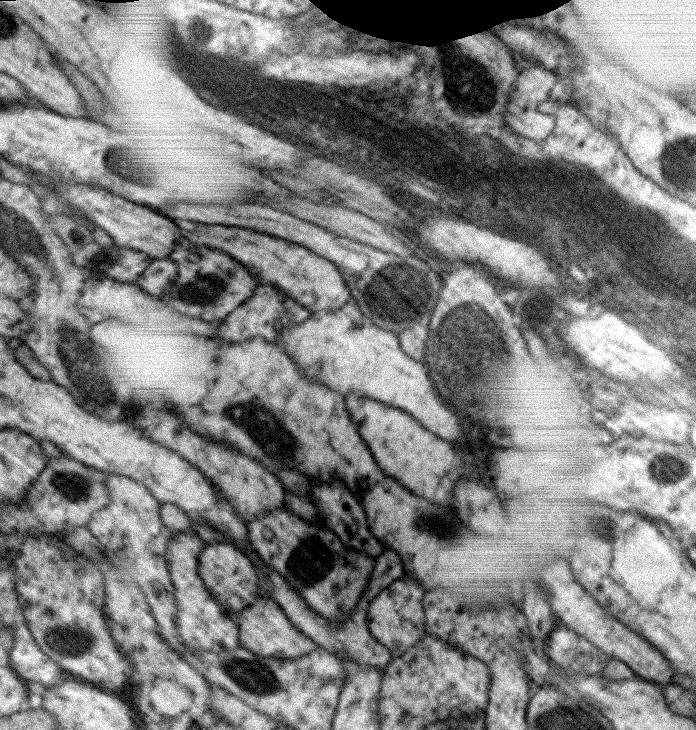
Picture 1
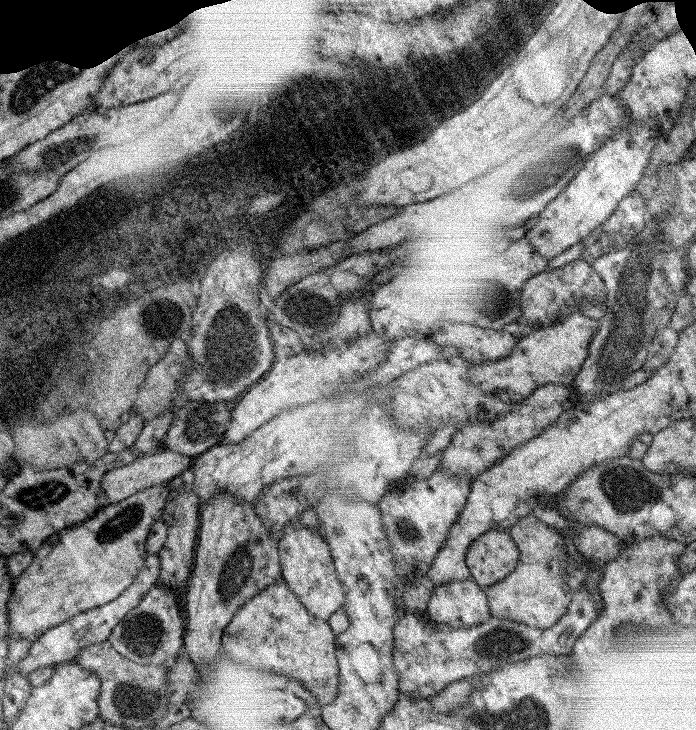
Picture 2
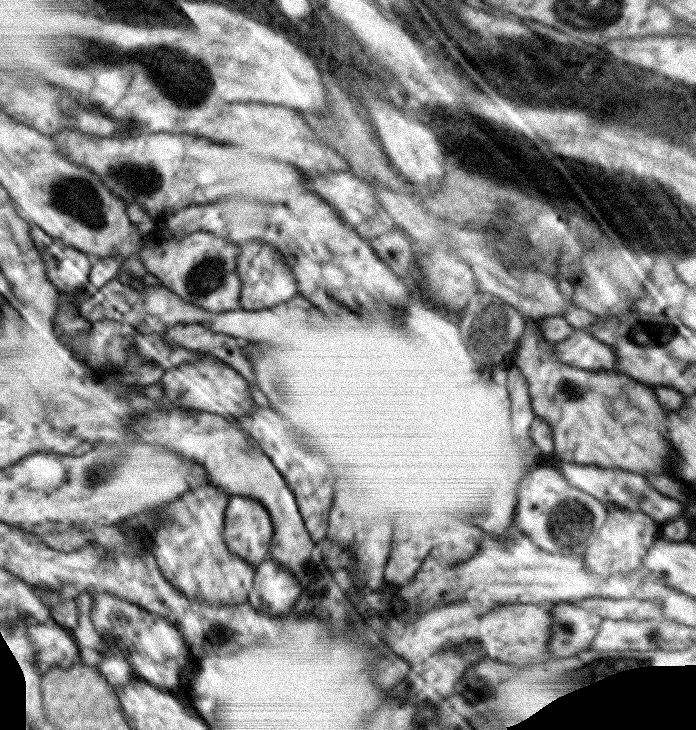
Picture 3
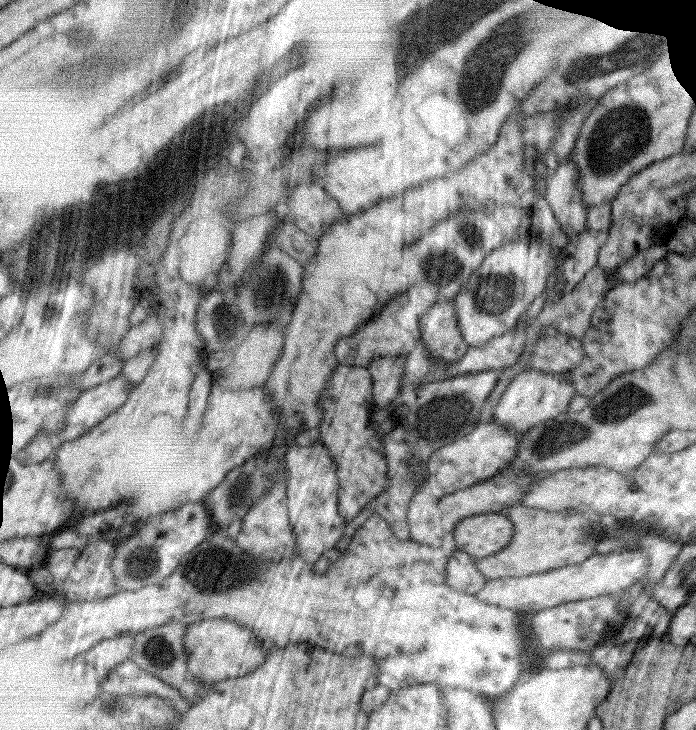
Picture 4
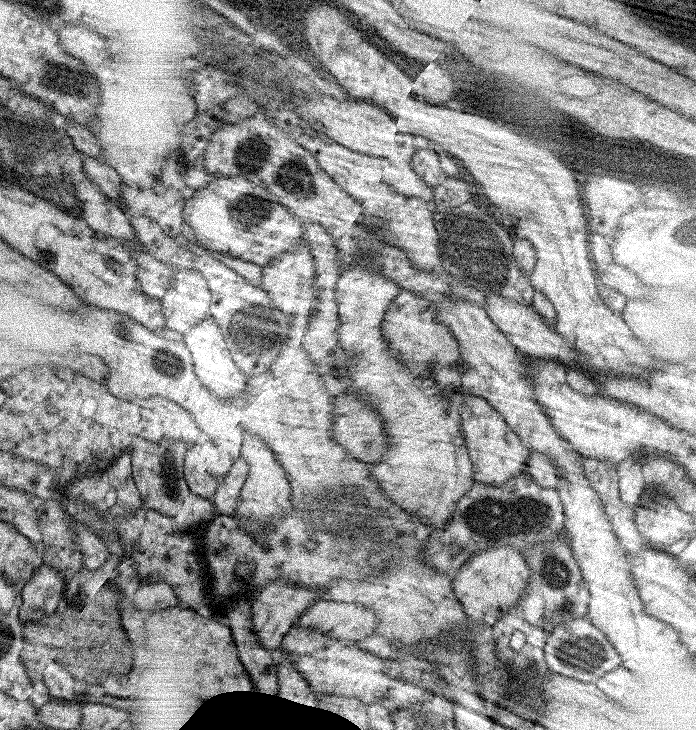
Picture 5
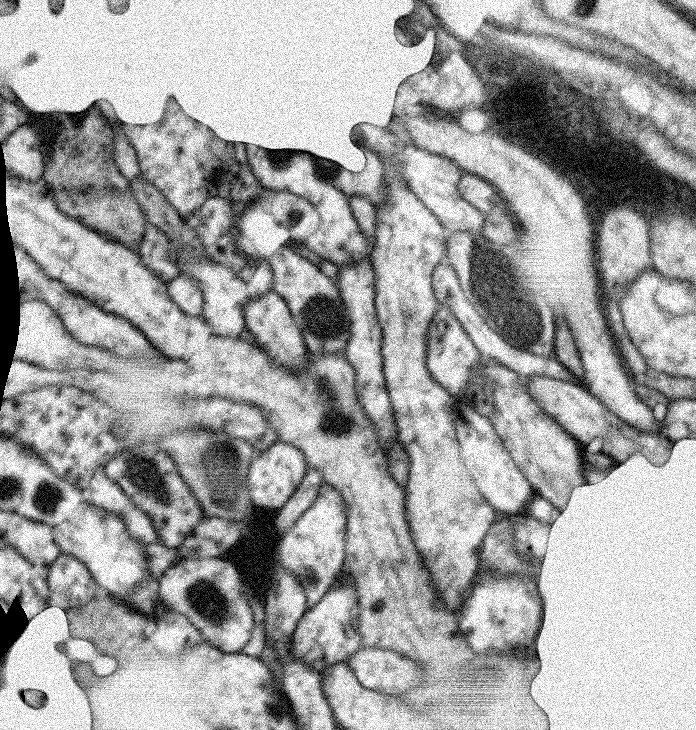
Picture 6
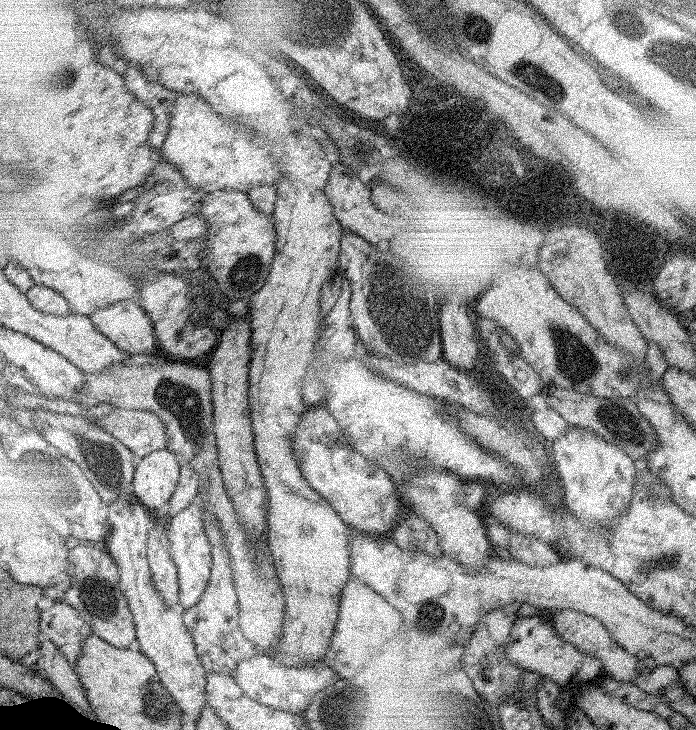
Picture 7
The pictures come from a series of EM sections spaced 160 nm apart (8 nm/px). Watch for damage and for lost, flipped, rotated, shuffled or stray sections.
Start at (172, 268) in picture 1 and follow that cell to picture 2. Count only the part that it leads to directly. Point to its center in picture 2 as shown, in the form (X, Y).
(549, 292)

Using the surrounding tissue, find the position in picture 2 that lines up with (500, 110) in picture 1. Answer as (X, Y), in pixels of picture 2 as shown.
(207, 124)

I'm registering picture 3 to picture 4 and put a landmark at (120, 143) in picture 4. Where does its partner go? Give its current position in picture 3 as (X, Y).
(562, 122)

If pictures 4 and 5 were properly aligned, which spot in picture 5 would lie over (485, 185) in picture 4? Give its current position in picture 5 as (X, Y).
(229, 123)

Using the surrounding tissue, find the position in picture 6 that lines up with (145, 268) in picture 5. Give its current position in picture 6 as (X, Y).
(187, 283)

